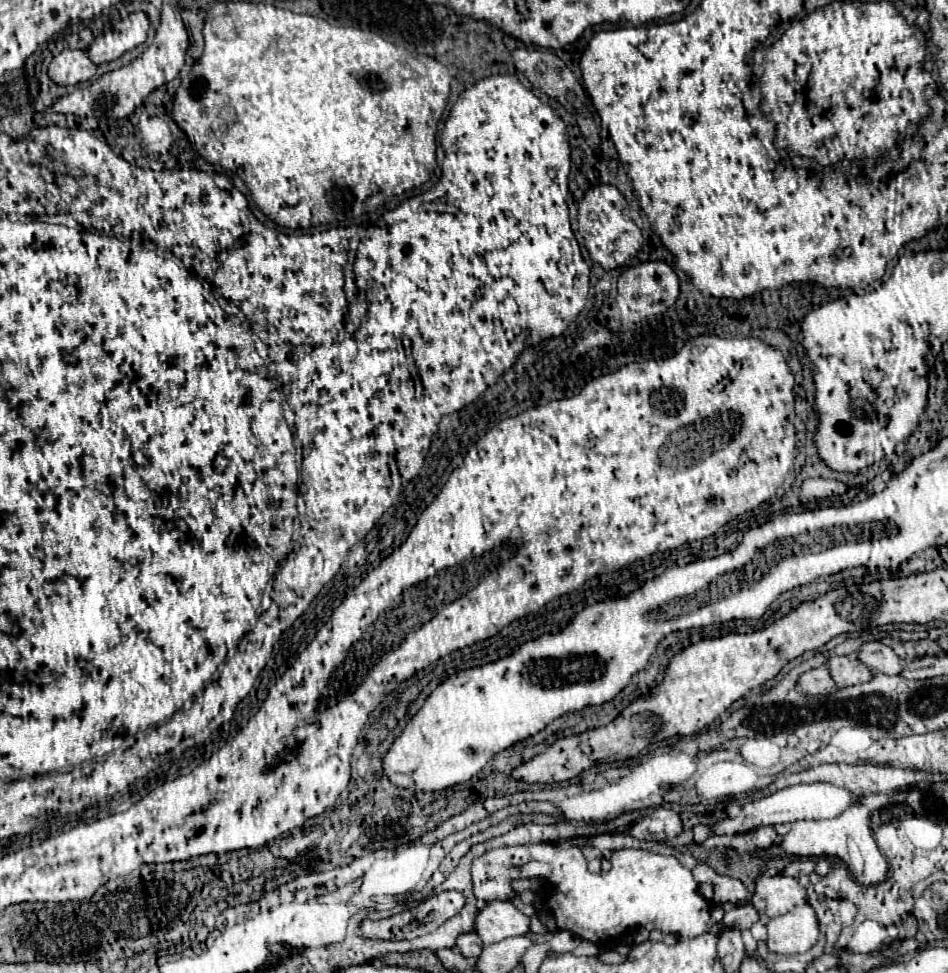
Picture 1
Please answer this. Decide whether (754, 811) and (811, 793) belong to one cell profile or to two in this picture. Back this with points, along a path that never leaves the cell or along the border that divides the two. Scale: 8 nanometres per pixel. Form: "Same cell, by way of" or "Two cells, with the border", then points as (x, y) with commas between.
Same cell, by way of (783, 805)

